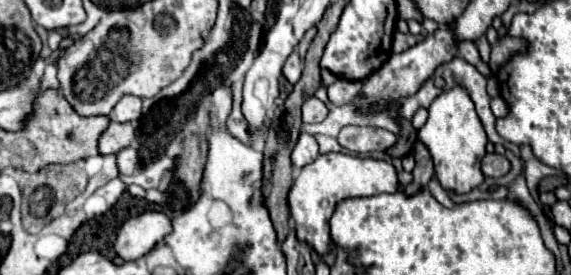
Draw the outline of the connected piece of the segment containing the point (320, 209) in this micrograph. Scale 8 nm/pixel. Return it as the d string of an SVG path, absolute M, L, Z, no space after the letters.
M344 153L320 155L314 163L300 169L288 195L290 213L296 221L296 235L300 241L312 245L318 253L326 253L330 245L330 217L340 199L346 197L370 197L378 193L394 193L398 189L396 169L386 161L358 159Z

